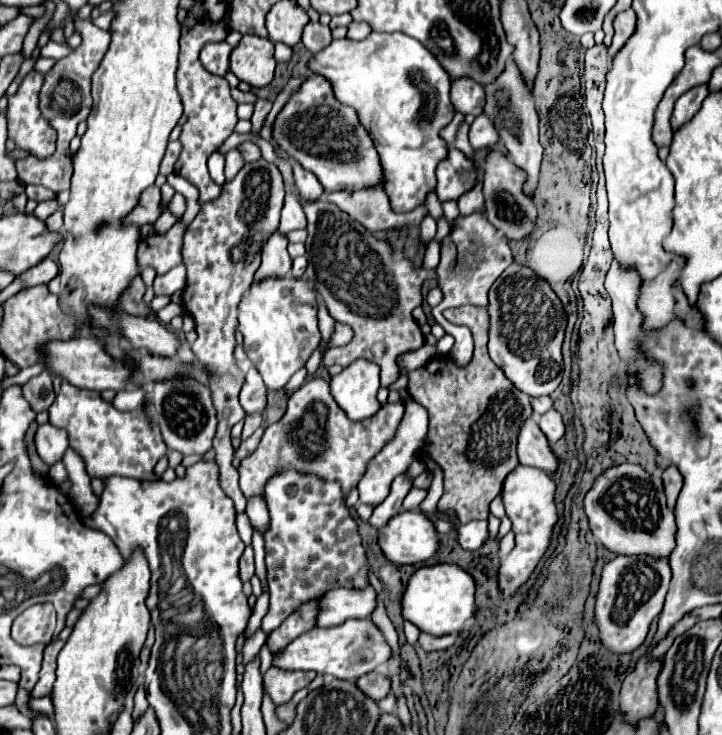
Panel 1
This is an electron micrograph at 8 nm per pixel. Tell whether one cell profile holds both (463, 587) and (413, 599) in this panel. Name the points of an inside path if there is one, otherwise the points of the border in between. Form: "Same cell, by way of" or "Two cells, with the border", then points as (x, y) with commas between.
Same cell, by way of (438, 593)

